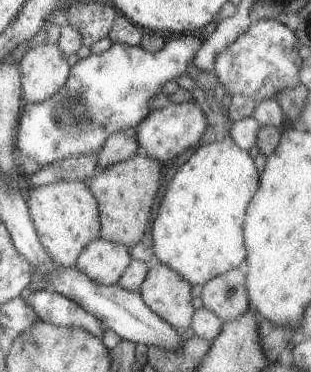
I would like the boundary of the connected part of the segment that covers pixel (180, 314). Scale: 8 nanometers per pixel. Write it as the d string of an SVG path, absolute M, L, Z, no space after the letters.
M157 262L138 286L146 307L176 330L186 330L194 313L191 285L167 265Z

